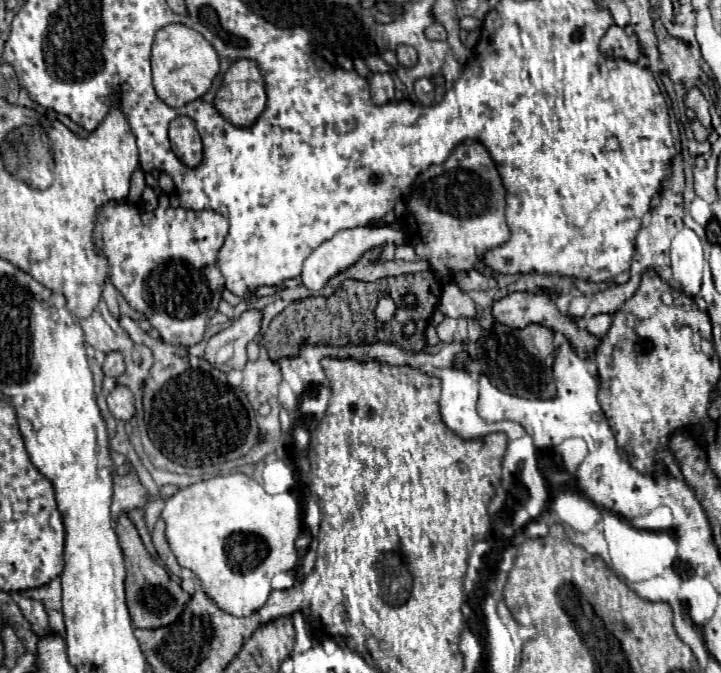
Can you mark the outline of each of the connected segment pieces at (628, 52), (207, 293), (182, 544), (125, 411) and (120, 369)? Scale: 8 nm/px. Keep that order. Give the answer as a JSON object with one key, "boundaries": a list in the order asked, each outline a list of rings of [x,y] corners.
{"boundaries":[[[[612,25],[600,41],[600,51],[606,57],[620,57],[626,61],[636,61],[640,57],[640,45],[634,35],[628,35],[622,27]]],[[[160,197],[154,211],[138,211],[138,205],[124,203],[104,203],[96,213],[94,243],[96,251],[108,259],[108,275],[112,285],[124,295],[128,305],[140,311],[150,325],[160,333],[164,343],[172,345],[194,345],[204,339],[204,329],[212,315],[218,311],[218,303],[224,291],[224,277],[216,267],[218,249],[228,233],[228,221],[216,211],[188,211],[180,207],[170,207],[168,197]]],[[[244,473],[220,475],[180,489],[166,501],[166,507],[162,509],[162,519],[166,523],[166,541],[176,555],[180,567],[188,567],[200,579],[204,593],[220,609],[236,617],[246,617],[252,615],[252,611],[258,611],[272,591],[272,575],[296,567],[298,553],[294,541],[300,533],[298,501],[290,493],[268,495],[260,483]]],[[[116,385],[108,395],[108,409],[118,421],[128,421],[134,415],[134,395],[128,387]]],[[[108,353],[106,361],[102,365],[102,371],[106,377],[118,377],[124,373],[124,361],[120,353]]]]}

